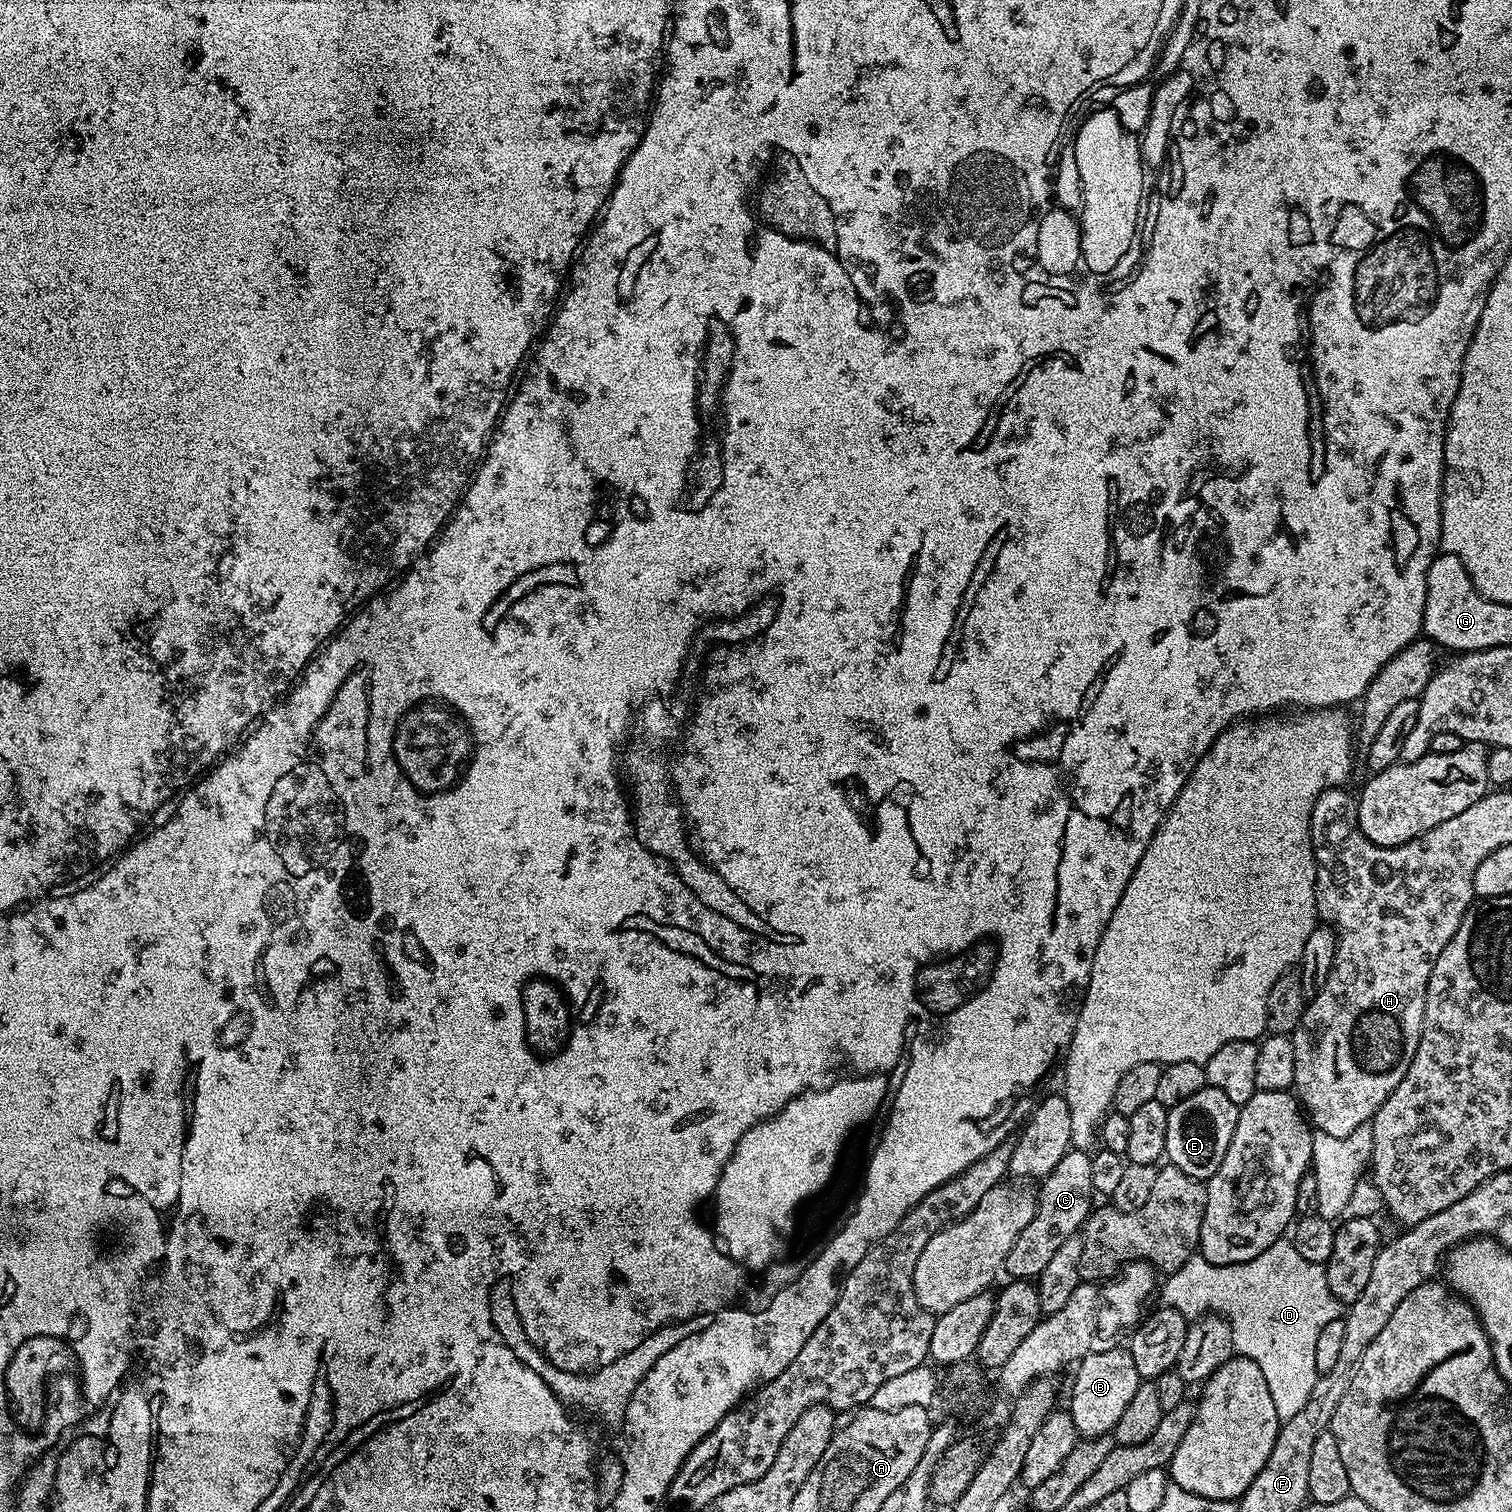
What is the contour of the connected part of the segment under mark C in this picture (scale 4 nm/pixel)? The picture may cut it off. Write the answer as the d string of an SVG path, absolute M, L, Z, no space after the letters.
M1069 1150L1062 1158L1062 1162L1058 1162L1058 1166L1054 1166L1054 1170L1050 1170L1050 1174L1044 1177L1038 1188L1034 1218L1030 1218L1030 1222L1026 1222L1026 1230L1022 1230L1022 1234L1018 1234L1018 1238L1014 1238L1014 1246L1010 1246L1010 1254L1006 1254L1004 1259L1003 1271L1009 1272L1007 1275L1011 1279L1032 1280L1039 1278L1042 1270L1046 1270L1046 1265L1050 1263L1051 1256L1061 1248L1062 1242L1066 1242L1066 1238L1077 1235L1083 1229L1084 1223L1088 1221L1088 1217L1094 1211L1091 1162L1092 1156L1087 1151Z

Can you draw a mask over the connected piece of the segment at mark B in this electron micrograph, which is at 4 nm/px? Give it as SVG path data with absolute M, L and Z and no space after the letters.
M1115 1346L1101 1353L1088 1354L1075 1365L1074 1371L1072 1401L1066 1408L1072 1413L1077 1433L1084 1438L1109 1435L1142 1383L1131 1351Z

